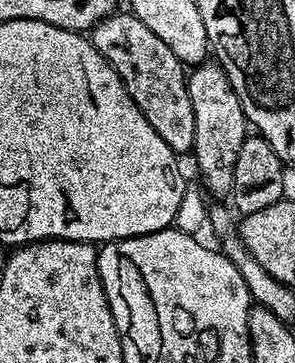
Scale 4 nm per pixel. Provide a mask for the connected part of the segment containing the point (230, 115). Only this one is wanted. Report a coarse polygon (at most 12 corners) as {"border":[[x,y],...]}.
{"border":[[224,69],[188,74],[196,166],[213,199],[233,193],[250,130]]}

